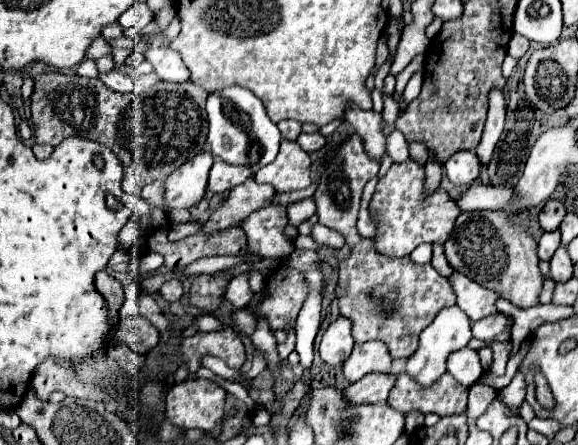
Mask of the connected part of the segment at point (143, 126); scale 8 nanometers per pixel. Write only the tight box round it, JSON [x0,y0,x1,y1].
[31,73,207,195]

